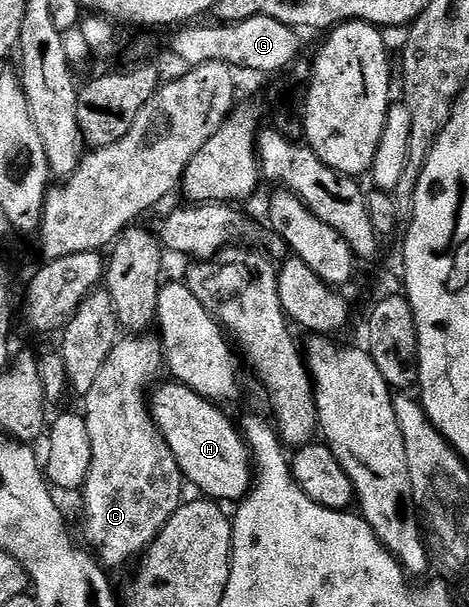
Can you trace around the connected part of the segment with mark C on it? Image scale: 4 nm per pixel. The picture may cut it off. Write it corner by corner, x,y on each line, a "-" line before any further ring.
138,334
127,337
117,343
113,348
110,356
108,356
102,370
98,373
98,378
95,379
91,389
83,397
82,415
85,418
85,426
88,429
88,436
92,442
92,462
88,466
88,474
86,475
86,483
80,489
82,495
82,504
86,507
86,540
85,543
92,549
93,555
97,557
103,565
106,564
110,568
122,568
130,559
141,557
142,553
149,548
151,542
160,534
160,530
164,530
164,526
172,518
172,514
176,514
176,510
182,507
184,497
182,497
182,488
184,489
184,477
180,466
176,462
176,458
172,454
172,450
168,446
168,442
164,442
164,434
160,434
155,422
150,417
148,407
149,390
157,383
160,372
165,367
165,352
162,348
161,339
153,334

